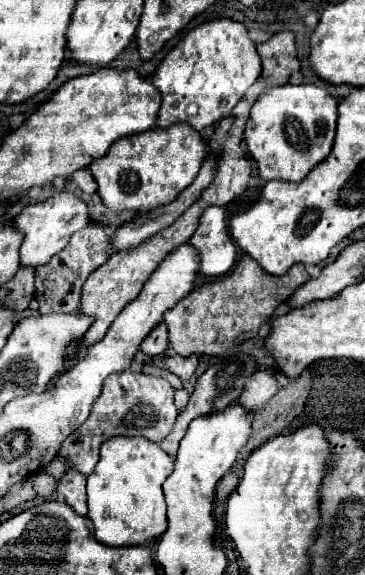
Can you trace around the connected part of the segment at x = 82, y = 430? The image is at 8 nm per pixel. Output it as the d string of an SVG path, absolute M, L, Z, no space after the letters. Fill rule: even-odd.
M130 369L112 373L104 381L102 393L92 405L90 417L62 443L60 455L68 457L74 469L84 475L90 475L94 465L98 463L98 449L106 439L114 435L138 435L160 443L172 431L176 415L178 411L174 407L174 387L166 379L144 373L132 373Z

